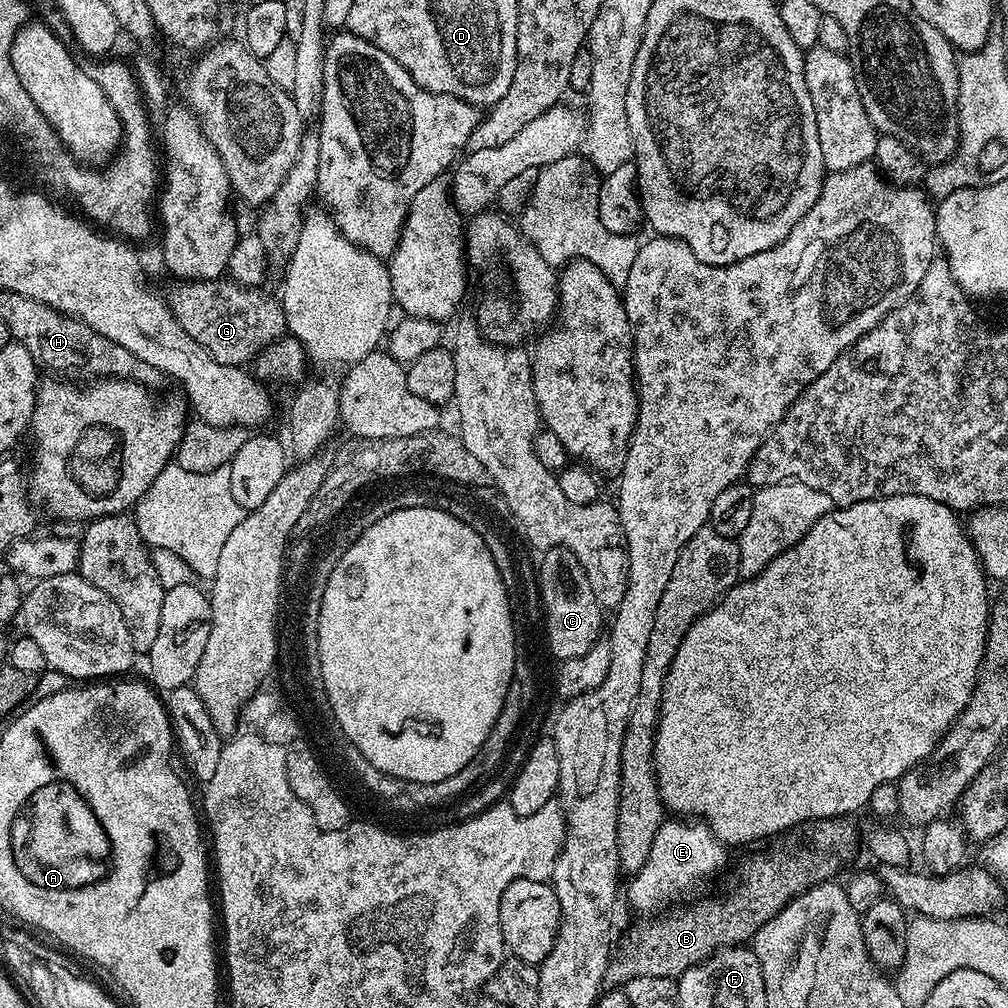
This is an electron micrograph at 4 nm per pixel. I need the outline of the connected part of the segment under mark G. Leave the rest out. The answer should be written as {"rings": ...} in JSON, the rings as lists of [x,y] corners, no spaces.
{"rings":[[[231,279],[180,280],[166,295],[174,318],[218,362],[244,366],[255,361],[264,349],[286,335],[286,318],[281,301],[267,296],[260,288],[243,288]]]}

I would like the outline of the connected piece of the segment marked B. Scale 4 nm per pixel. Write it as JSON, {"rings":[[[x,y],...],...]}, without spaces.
{"rings":[[[829,818],[815,821],[807,829],[808,845],[804,852],[776,852],[772,860],[768,856],[756,856],[745,862],[740,868],[740,888],[732,888],[725,896],[716,896],[713,900],[700,900],[689,908],[680,908],[669,916],[656,914],[651,918],[644,918],[641,924],[636,924],[620,940],[620,945],[615,945],[614,955],[609,959],[608,968],[604,971],[603,983],[608,986],[624,986],[627,980],[640,980],[649,976],[652,980],[664,980],[667,976],[678,978],[687,968],[700,964],[708,956],[712,956],[720,948],[744,946],[755,936],[756,931],[774,914],[778,914],[786,907],[795,896],[802,894],[816,884],[826,884],[833,879],[832,876],[856,852],[858,844],[858,830],[848,818]]]}

